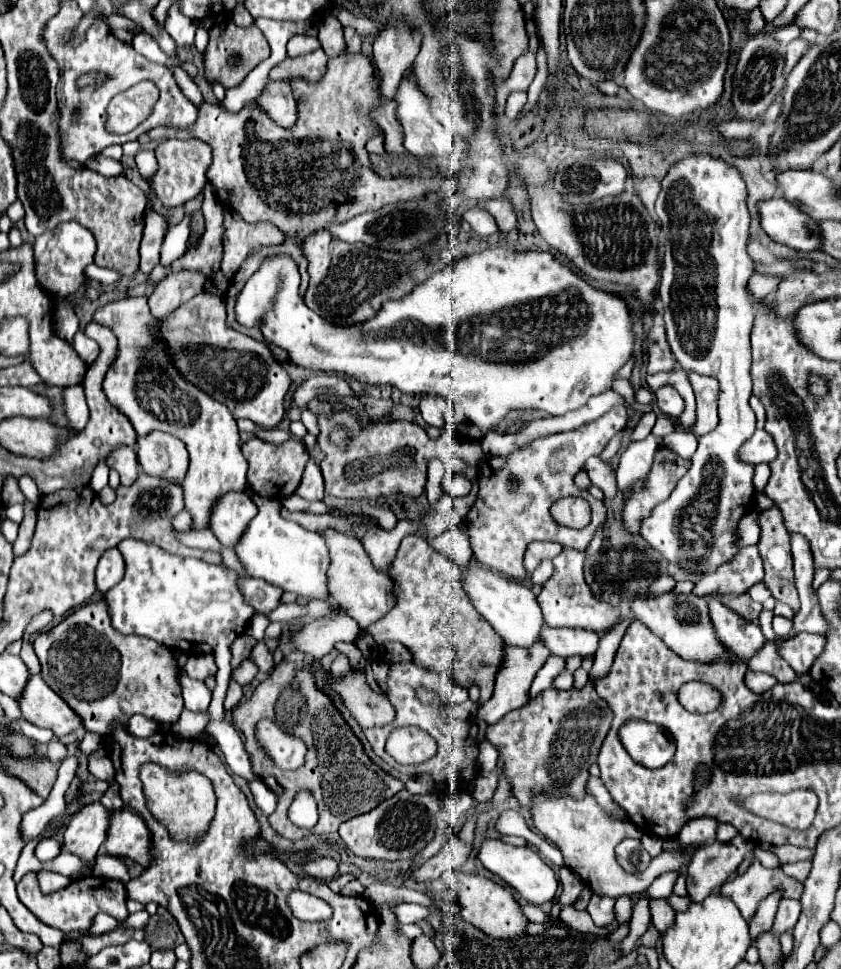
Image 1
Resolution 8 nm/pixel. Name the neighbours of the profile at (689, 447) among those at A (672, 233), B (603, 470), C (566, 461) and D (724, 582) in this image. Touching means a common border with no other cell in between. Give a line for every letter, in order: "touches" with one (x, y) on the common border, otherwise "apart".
A: touches (695, 449)
B: apart
C: apart
D: apart

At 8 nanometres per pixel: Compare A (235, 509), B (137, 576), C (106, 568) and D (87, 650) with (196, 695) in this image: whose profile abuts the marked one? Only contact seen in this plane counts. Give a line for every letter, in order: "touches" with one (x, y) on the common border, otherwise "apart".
A: apart
B: touches (210, 701)
C: apart
D: touches (181, 688)

